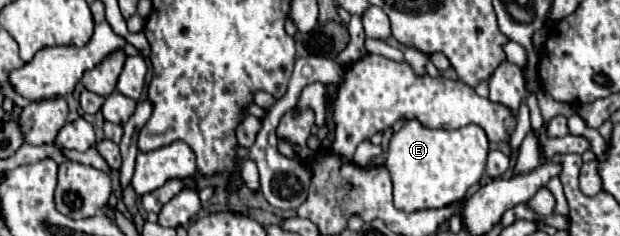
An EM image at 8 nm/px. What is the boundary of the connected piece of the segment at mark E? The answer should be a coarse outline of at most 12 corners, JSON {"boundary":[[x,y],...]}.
{"boundary":[[409,119],[385,161],[395,207],[459,201],[483,177],[479,125]]}

